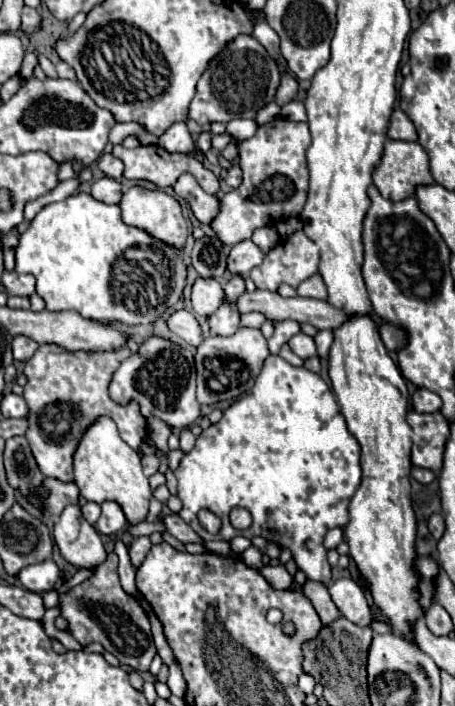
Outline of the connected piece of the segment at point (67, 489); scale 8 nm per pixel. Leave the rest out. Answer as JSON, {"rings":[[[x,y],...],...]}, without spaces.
{"rings":[[[46,477],[44,479],[44,487],[48,491],[48,499],[46,499],[44,507],[46,507],[46,511],[50,515],[58,517],[64,511],[66,505],[76,505],[78,503],[80,491],[78,491],[76,483],[62,483],[58,479]]]}

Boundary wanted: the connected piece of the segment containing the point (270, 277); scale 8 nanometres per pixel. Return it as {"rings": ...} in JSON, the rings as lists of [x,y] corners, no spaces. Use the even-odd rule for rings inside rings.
{"rings":[[[300,229],[286,241],[274,245],[266,253],[262,265],[250,271],[250,277],[258,289],[276,291],[282,283],[298,287],[304,279],[318,273],[318,263],[320,251],[316,243]]]}

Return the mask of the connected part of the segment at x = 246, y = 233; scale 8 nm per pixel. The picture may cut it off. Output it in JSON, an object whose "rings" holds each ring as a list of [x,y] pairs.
{"rings":[[[276,117],[260,125],[256,135],[244,139],[240,147],[240,169],[244,173],[242,195],[230,191],[220,199],[220,213],[212,221],[212,229],[226,245],[236,245],[252,237],[252,231],[264,225],[274,225],[280,219],[298,217],[308,197],[308,165],[306,147],[310,145],[308,123],[294,123]]]}

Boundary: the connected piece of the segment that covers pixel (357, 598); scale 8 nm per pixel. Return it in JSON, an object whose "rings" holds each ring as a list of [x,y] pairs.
{"rings":[[[338,579],[328,587],[328,591],[330,591],[330,597],[332,597],[334,605],[338,607],[340,615],[346,617],[348,621],[352,621],[354,625],[360,625],[360,627],[370,625],[370,621],[374,617],[386,621],[376,607],[368,607],[364,591],[356,581]]]}

